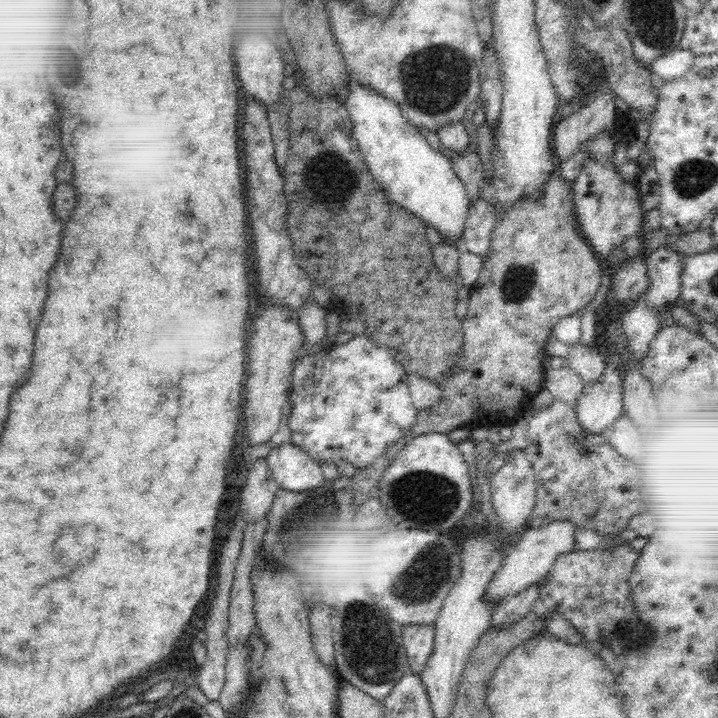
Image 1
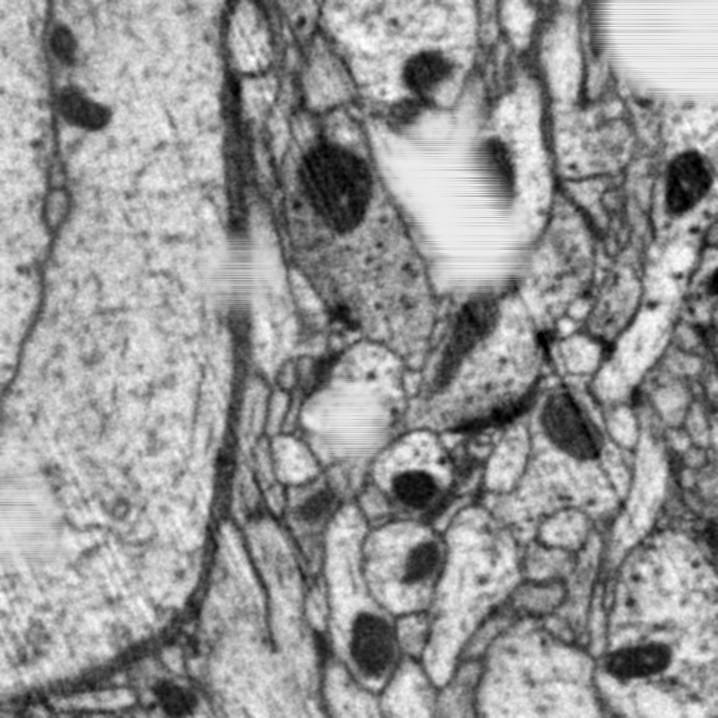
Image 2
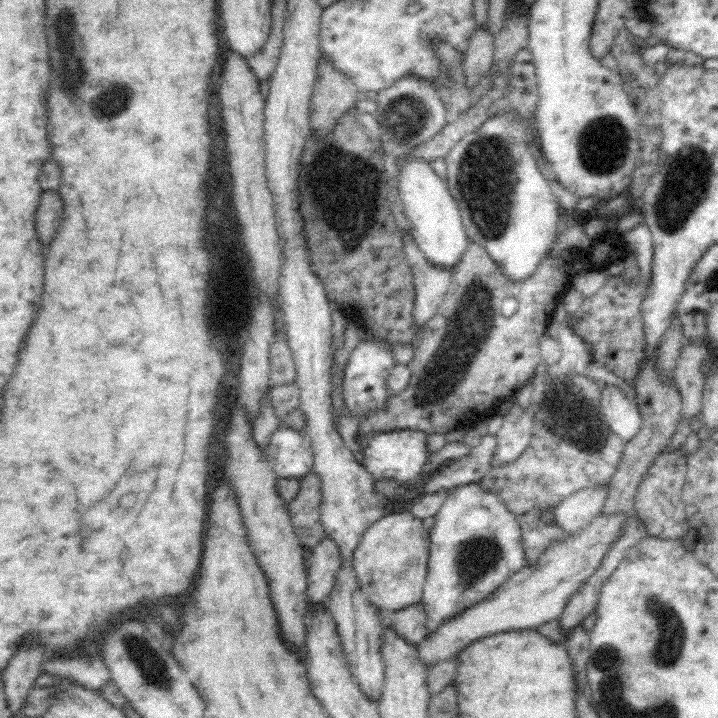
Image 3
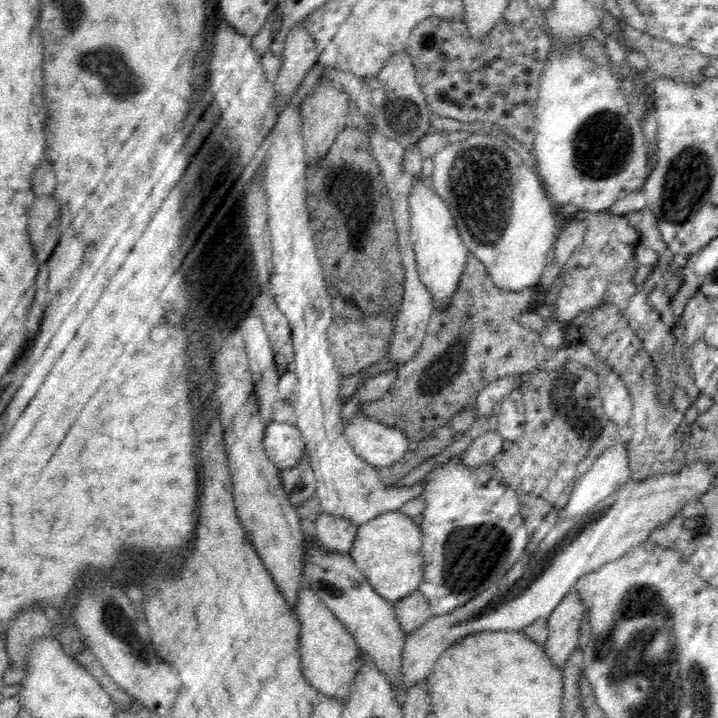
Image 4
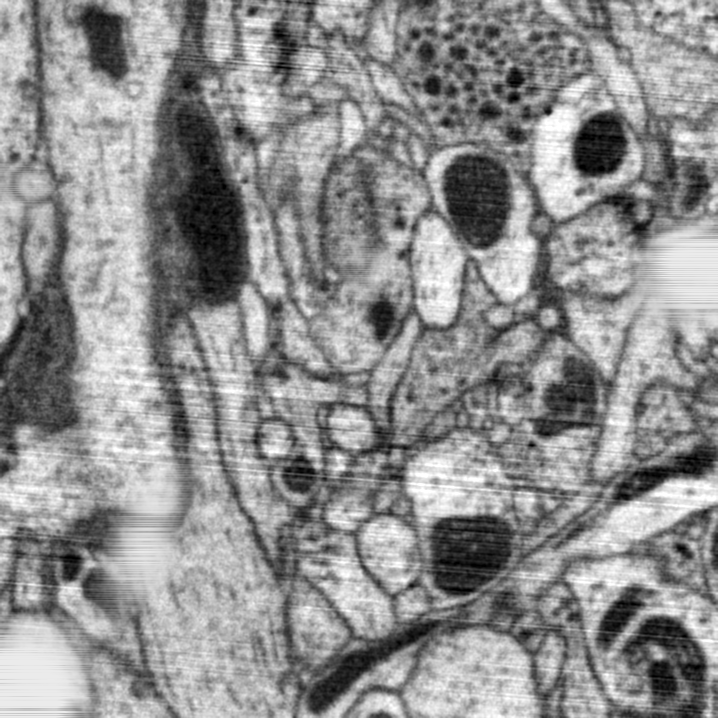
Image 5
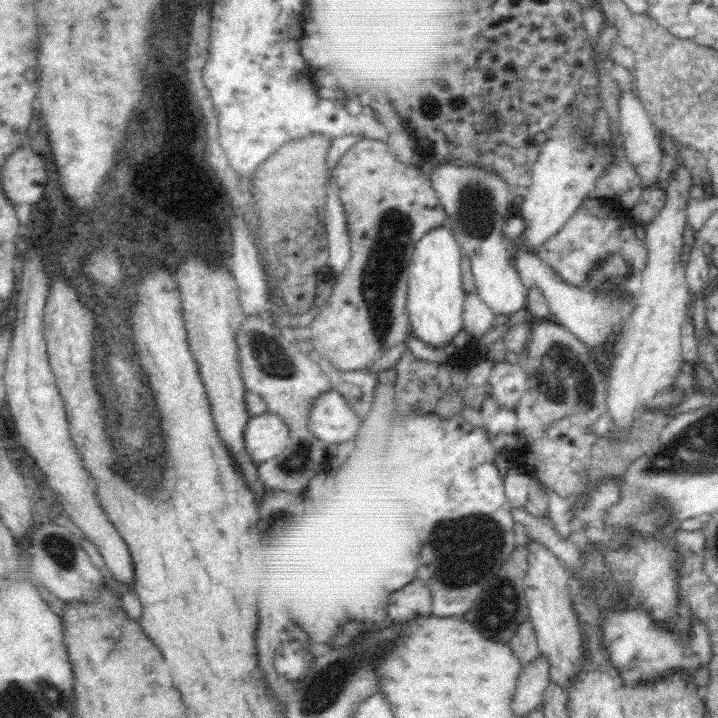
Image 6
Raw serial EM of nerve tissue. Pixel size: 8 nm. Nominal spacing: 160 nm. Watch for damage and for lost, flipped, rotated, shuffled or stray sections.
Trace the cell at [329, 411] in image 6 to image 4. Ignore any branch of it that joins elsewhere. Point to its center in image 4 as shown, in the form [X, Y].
[381, 446]

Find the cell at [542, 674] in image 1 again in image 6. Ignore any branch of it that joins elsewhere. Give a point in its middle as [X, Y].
[445, 681]

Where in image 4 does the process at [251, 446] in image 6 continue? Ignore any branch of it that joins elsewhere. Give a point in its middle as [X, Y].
[284, 443]

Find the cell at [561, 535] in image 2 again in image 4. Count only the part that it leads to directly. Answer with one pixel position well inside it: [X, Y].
[611, 472]

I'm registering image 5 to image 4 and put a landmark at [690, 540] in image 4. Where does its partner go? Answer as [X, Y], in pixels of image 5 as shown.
[690, 540]

